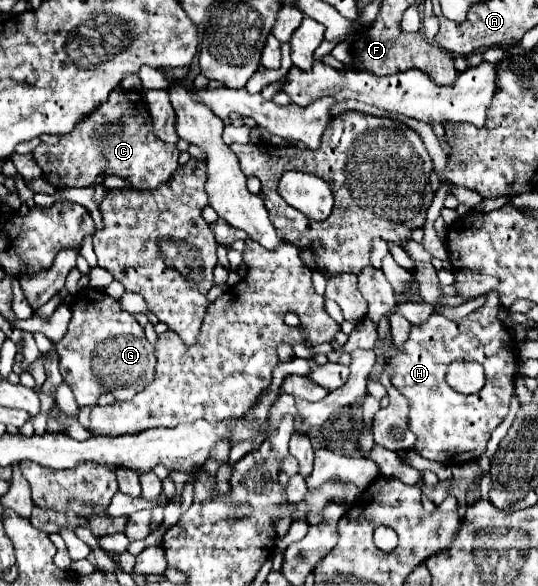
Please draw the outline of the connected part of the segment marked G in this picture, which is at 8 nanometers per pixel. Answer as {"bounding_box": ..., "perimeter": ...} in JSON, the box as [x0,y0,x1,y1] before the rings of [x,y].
{"bounding_box":[55,289,157,407],"perimeter":[[[85,289],[71,305],[71,313],[69,331],[59,343],[55,343],[55,353],[59,357],[63,381],[71,387],[77,405],[91,403],[93,407],[93,403],[97,405],[97,399],[105,393],[135,383],[137,391],[143,391],[153,381],[157,363],[155,347],[145,339],[145,331],[137,319],[121,309],[119,301],[113,301],[105,291]]]}

